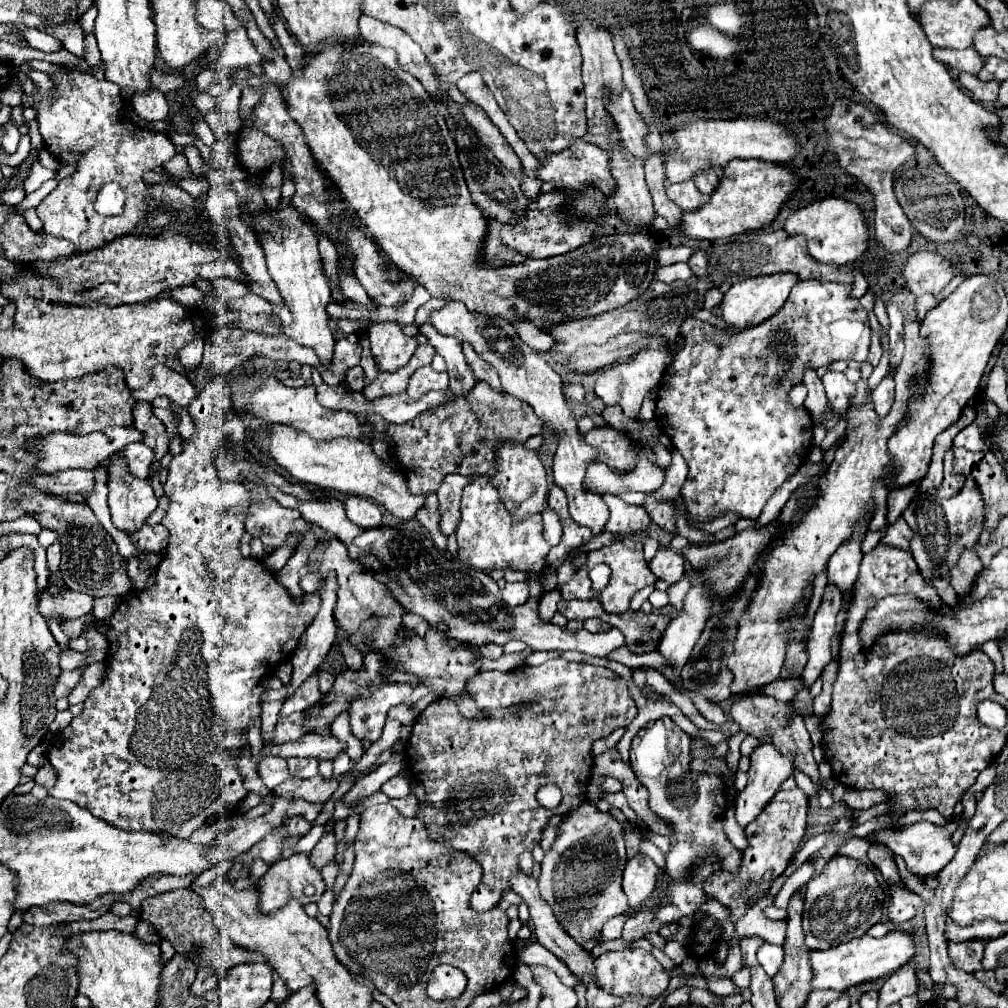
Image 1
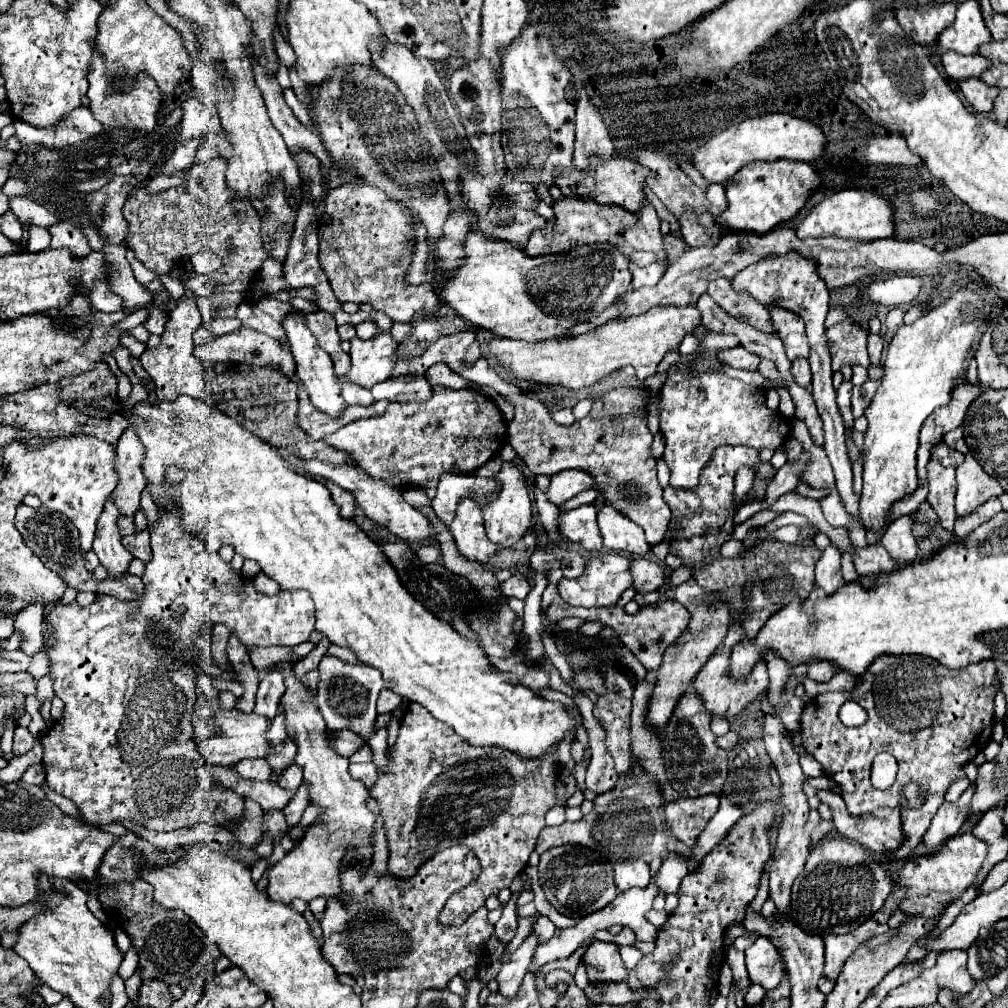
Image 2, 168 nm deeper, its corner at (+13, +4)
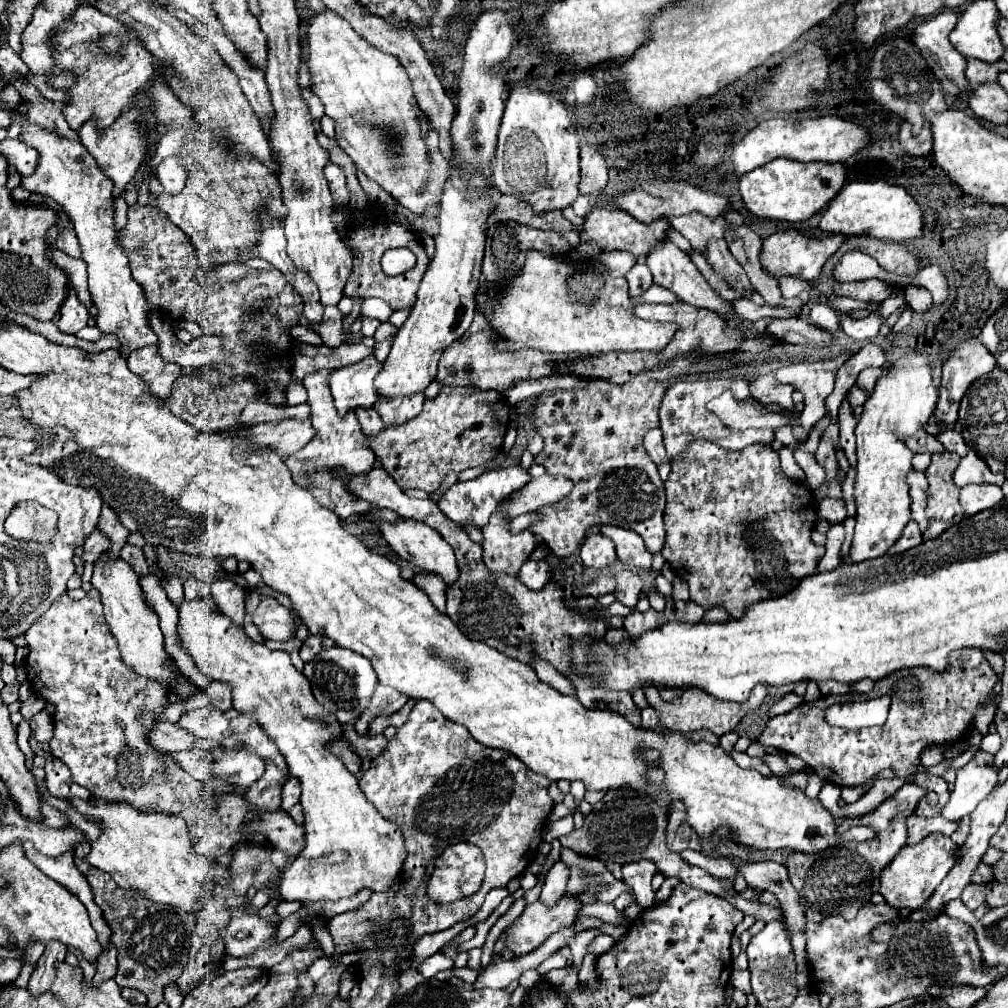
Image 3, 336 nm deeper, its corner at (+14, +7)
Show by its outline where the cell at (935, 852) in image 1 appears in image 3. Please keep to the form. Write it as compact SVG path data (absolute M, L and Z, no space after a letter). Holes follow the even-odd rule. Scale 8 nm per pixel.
M976 751L972 761L958 771L954 791L942 809L942 817L958 821L964 815L972 813L976 805L986 799L986 795L998 785L998 773L1000 769L994 765L994 755Z

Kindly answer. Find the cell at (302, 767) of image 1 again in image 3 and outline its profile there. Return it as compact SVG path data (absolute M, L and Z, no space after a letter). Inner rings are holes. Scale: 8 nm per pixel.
M290 777L282 789L282 809L288 811L298 801L300 801L300 783L296 781L296 777Z

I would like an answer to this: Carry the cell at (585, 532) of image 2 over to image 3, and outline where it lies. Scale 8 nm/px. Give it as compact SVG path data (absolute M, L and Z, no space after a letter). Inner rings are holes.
M592 533L584 539L580 547L580 559L590 569L606 571L610 563L614 563L618 557L614 553L614 543L608 537L602 537L600 533Z

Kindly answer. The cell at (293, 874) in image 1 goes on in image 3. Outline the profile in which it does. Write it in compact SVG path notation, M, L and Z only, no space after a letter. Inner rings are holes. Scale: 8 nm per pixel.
M212 595L198 597L194 601L182 599L178 605L178 627L176 627L180 647L184 653L188 653L198 669L208 677L222 683L228 683L232 687L232 707L250 713L254 721L264 729L264 733L274 741L278 751L286 757L290 775L296 775L302 785L302 807L304 807L304 827L308 827L306 833L306 849L292 861L292 865L284 871L284 879L280 885L280 897L286 901L300 901L300 903L312 903L312 901L338 901L344 897L352 897L362 889L370 891L388 891L398 889L402 881L404 861L406 861L406 847L402 829L394 825L388 819L382 819L378 809L364 797L364 793L358 787L358 777L354 777L342 763L340 757L328 751L328 741L338 731L338 721L334 715L326 713L322 705L314 699L308 679L296 671L296 667L290 661L290 655L286 651L272 651L266 645L254 643L246 631L244 625L232 623L220 609Z

